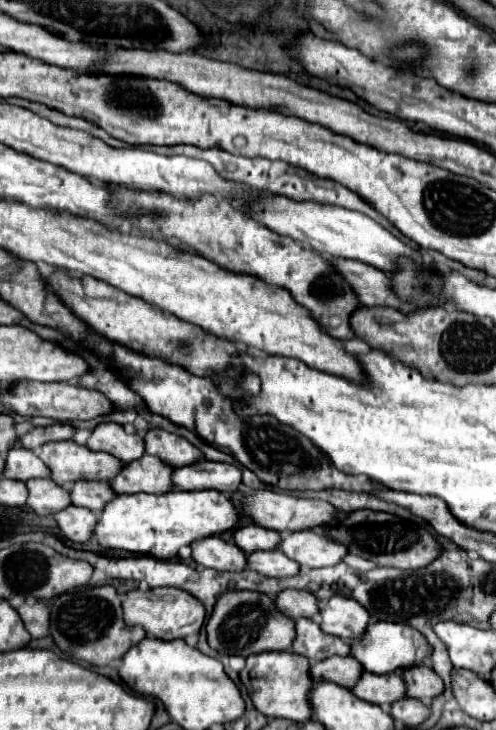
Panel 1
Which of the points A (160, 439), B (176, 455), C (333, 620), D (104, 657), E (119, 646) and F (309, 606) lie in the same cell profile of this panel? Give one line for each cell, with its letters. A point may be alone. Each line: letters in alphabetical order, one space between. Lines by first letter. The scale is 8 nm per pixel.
A B
C
D E
F

